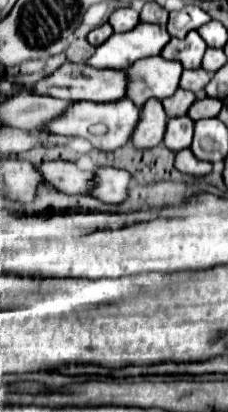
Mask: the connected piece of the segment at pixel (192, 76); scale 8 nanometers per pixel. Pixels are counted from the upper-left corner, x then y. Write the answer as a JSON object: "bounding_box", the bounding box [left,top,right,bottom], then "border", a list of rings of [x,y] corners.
{"bounding_box":[179,69,211,99],"border":[[[191,69],[191,71],[183,71],[179,87],[193,91],[193,93],[201,99],[201,97],[205,95],[205,93],[203,93],[203,87],[209,83],[209,79],[211,79],[211,75],[209,75],[205,69]]]}

